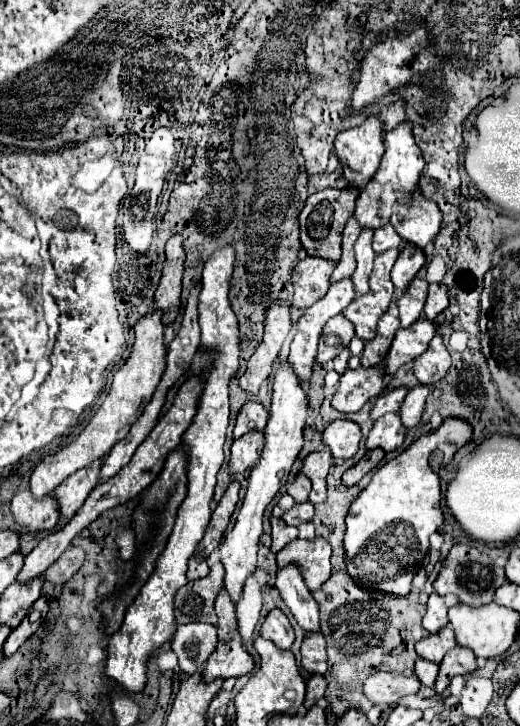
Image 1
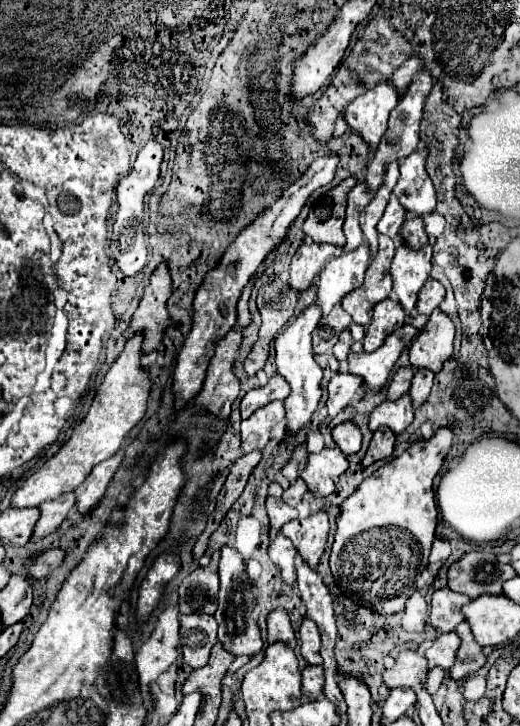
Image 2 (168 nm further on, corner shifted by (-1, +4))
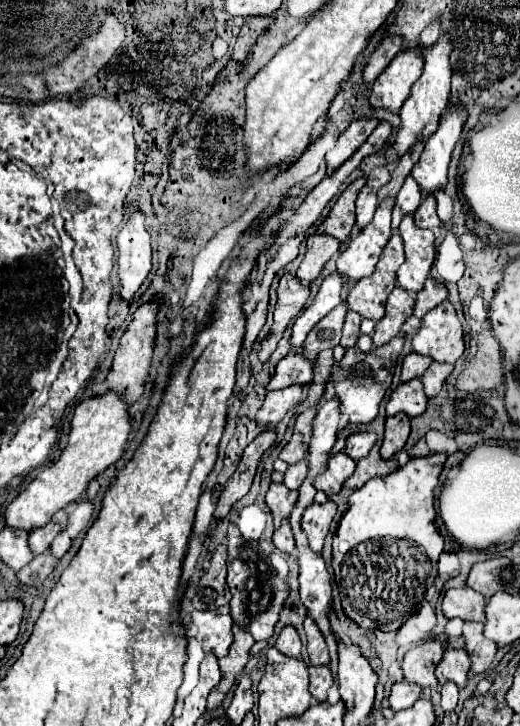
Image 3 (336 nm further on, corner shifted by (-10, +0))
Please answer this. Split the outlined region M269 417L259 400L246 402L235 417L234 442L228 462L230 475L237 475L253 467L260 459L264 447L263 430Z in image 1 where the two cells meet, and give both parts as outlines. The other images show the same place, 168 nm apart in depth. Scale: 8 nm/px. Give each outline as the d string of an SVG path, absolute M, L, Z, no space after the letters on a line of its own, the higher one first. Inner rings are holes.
M259 400L246 402L235 417L234 439L244 436L247 432L263 431L268 417L269 410L265 409Z
M263 431L247 432L244 436L233 441L228 471L230 475L234 476L258 463L264 447Z

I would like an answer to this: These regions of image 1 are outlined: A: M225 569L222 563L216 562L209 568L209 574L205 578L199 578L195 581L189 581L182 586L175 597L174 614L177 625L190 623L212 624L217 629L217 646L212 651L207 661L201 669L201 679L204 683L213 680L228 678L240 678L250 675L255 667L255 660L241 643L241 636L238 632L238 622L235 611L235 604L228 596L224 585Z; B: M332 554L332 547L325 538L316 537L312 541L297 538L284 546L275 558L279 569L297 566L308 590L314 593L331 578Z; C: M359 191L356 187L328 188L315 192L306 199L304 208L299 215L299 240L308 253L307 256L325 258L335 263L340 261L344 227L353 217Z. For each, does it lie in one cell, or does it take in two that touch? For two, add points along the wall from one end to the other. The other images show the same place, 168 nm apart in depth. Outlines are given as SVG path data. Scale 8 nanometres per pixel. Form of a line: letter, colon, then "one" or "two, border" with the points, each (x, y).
A: two, border (222, 586), (213, 603), (214, 613), (217, 617), (216, 626)
B: one
C: one

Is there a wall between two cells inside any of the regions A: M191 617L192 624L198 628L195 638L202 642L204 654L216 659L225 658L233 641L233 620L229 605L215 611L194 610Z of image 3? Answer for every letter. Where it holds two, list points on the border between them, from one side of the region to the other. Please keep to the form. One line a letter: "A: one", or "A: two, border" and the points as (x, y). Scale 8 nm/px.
A: one

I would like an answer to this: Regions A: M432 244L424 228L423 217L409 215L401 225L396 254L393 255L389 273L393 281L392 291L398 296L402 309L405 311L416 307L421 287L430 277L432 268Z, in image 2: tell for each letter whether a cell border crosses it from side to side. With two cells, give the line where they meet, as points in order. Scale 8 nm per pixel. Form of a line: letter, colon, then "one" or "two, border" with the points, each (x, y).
A: two, border (399, 241), (401, 240), (411, 247), (419, 247), (428, 242), (430, 243)

